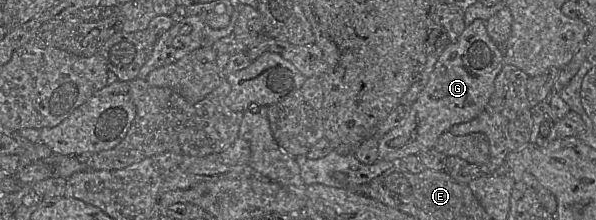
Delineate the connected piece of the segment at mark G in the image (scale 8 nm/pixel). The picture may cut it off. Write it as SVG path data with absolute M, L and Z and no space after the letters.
M476 19L455 42L446 47L435 64L426 87L412 104L405 121L379 140L379 160L398 162L409 156L419 156L433 150L442 134L450 131L455 125L475 119L484 111L495 91L495 80L505 65L503 51L490 38L486 22Z

